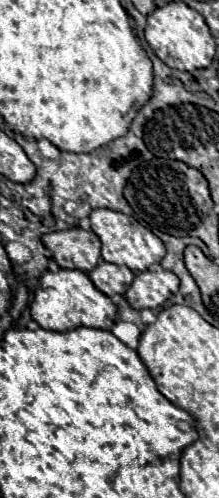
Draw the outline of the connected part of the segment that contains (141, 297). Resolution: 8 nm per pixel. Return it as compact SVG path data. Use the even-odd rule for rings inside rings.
M143 271L137 273L129 289L125 291L125 299L133 309L157 309L179 289L179 277L171 271Z

